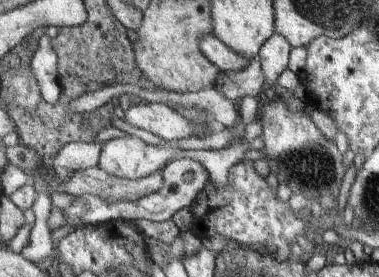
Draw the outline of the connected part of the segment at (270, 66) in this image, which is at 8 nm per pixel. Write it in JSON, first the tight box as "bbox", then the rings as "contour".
{"bbox":[258,30,292,84],"contour":[[[277,30],[263,43],[258,56],[266,83],[279,84],[279,75],[289,66],[292,50],[292,44]]]}

